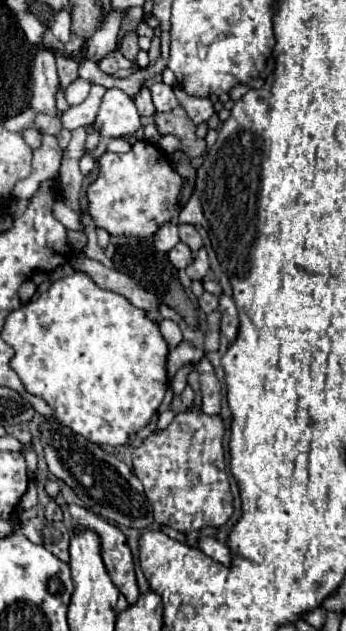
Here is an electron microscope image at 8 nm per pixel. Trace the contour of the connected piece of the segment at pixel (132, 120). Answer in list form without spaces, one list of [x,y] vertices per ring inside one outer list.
[[[119,88],[107,90],[93,126],[107,138],[123,138],[137,132],[141,122],[131,96]]]

